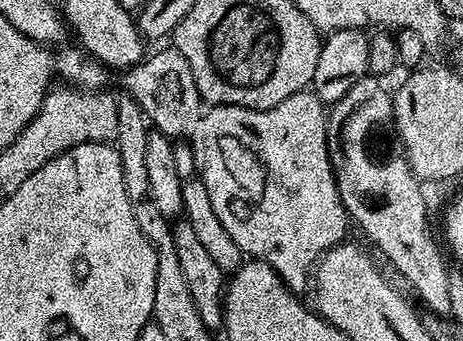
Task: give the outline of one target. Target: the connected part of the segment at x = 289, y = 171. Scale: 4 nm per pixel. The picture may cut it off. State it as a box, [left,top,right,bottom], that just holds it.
[120,47,351,295]

